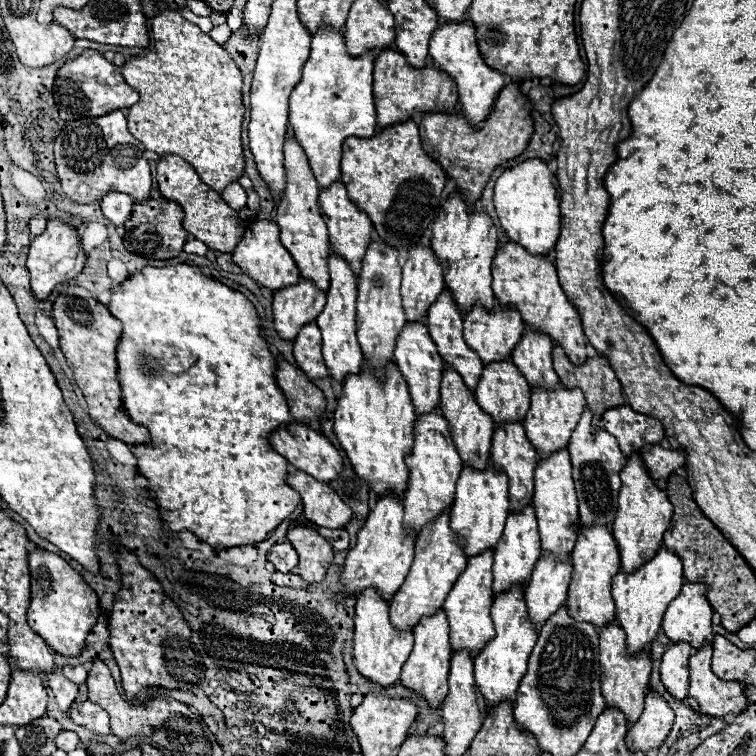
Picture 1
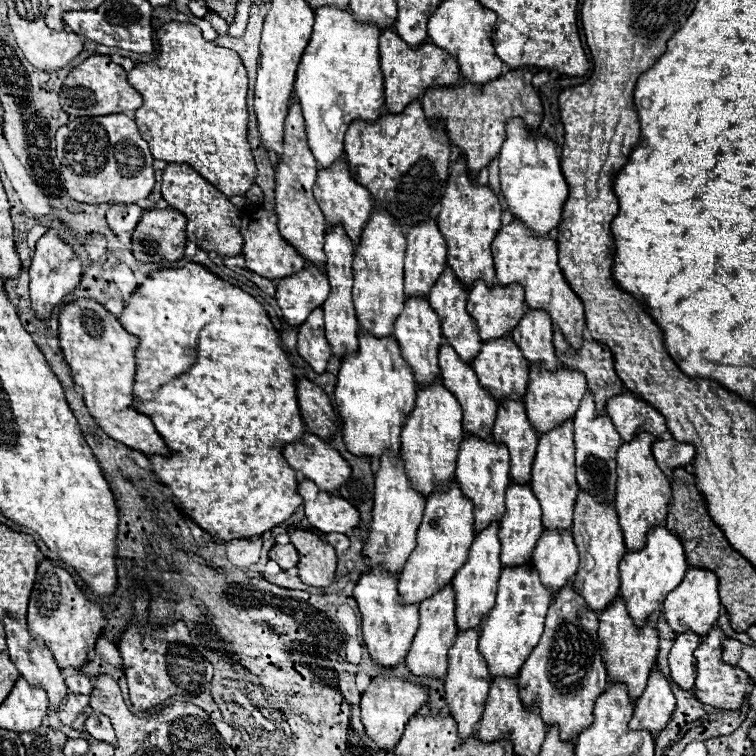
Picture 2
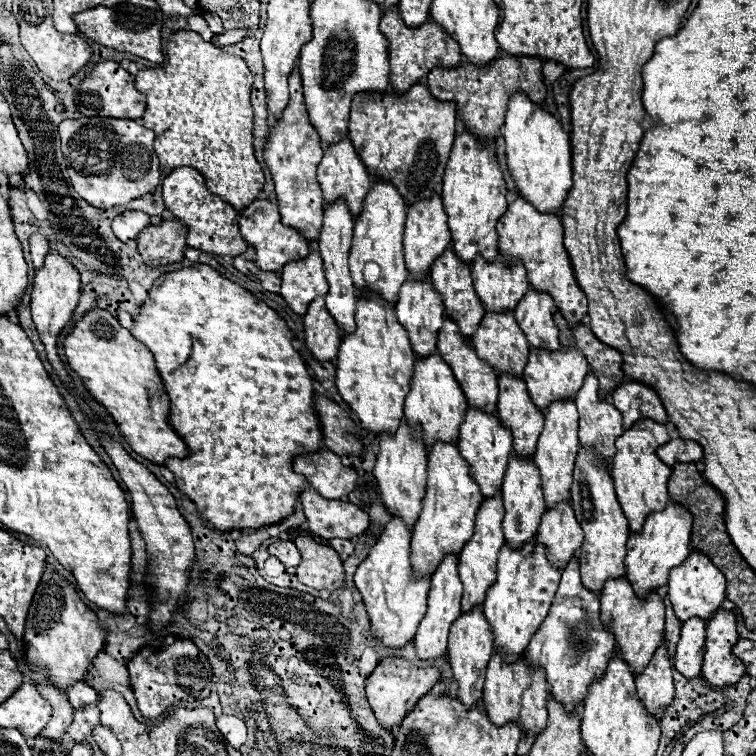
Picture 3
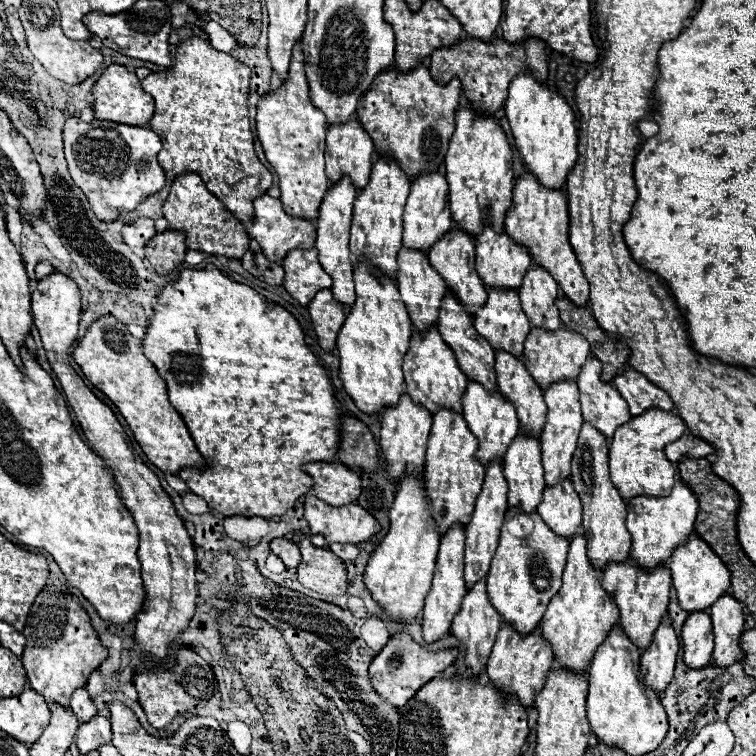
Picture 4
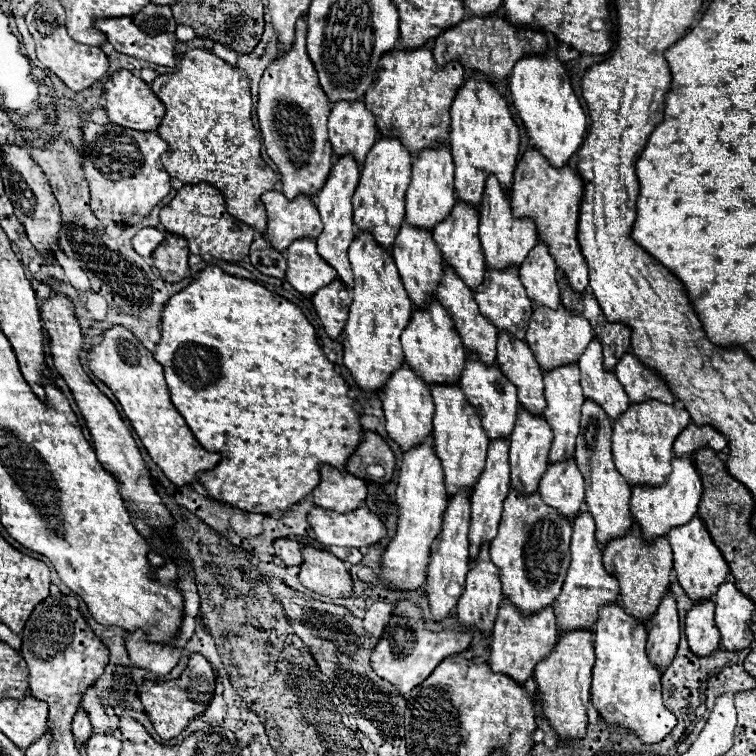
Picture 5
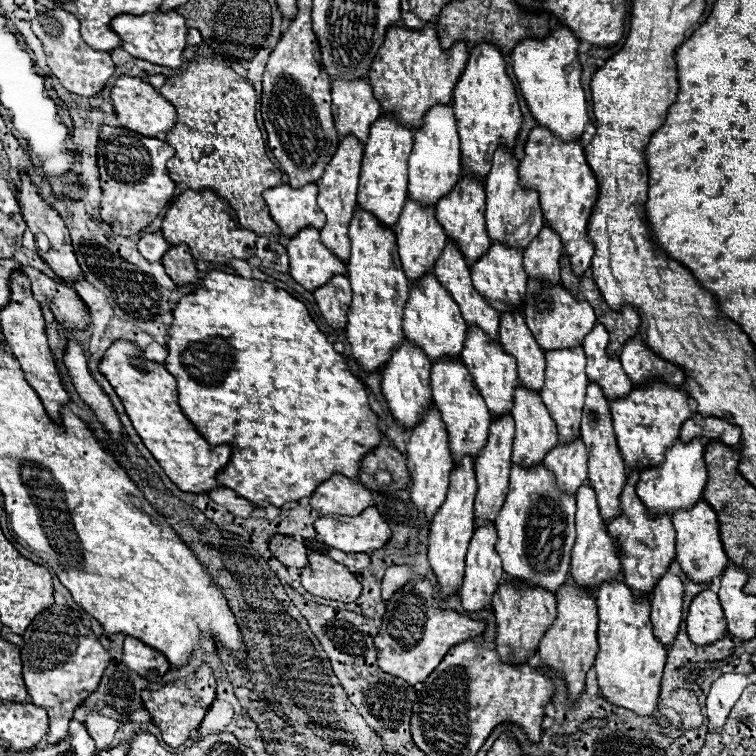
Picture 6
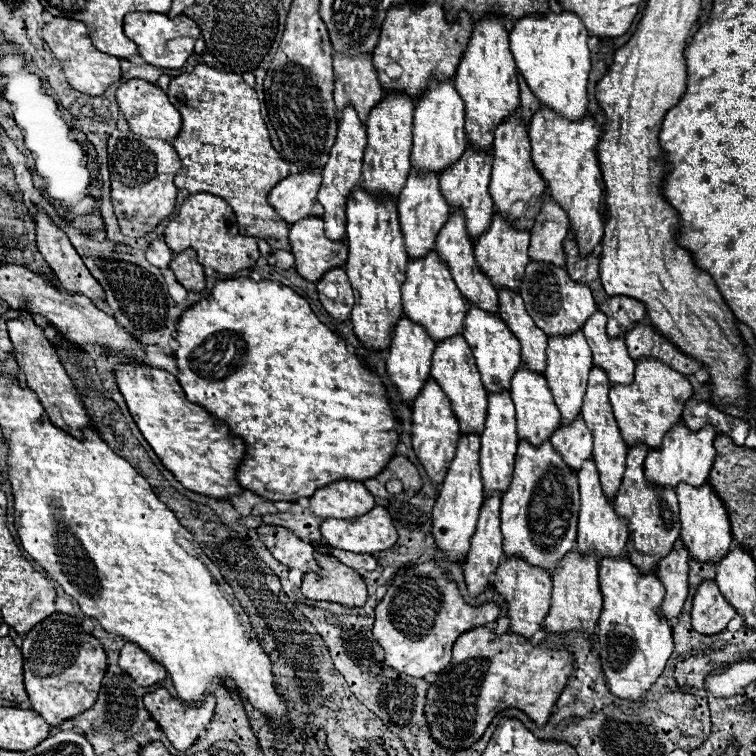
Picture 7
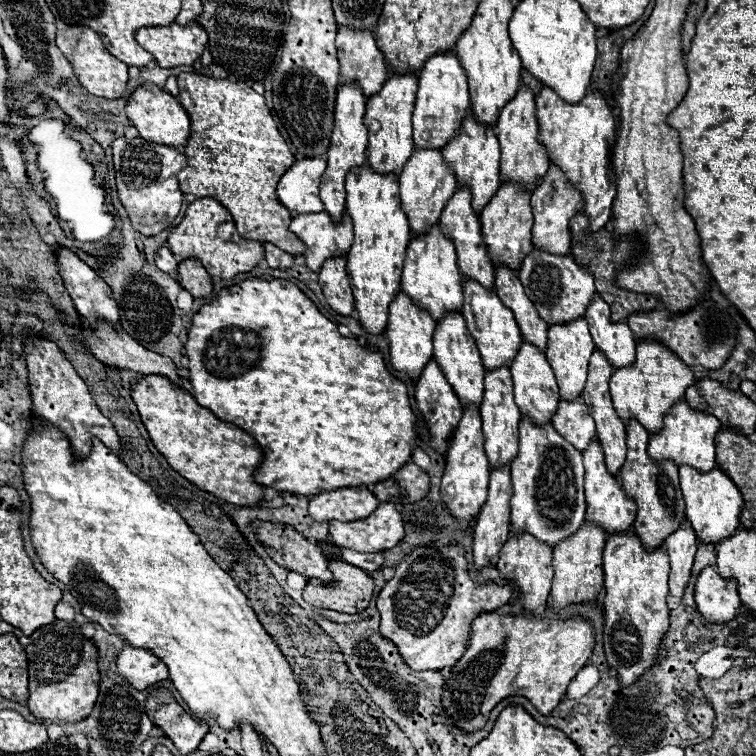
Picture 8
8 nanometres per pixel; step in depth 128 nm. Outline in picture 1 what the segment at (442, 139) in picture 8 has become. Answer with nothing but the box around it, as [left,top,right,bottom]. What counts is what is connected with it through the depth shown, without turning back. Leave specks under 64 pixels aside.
[402,246,444,322]

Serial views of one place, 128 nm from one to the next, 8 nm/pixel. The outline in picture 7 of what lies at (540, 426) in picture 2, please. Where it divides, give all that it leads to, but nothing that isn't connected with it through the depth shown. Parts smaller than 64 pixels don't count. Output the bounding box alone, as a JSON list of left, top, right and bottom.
[520,262,598,338]

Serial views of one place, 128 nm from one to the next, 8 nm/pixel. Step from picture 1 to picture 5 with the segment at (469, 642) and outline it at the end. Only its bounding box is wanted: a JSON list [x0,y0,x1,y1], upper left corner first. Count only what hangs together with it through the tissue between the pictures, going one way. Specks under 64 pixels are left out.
[470,440,510,560]

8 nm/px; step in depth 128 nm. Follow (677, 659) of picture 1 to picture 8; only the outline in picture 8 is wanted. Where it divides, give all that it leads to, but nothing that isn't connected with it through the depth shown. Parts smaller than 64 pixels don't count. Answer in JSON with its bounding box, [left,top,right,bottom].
[696,568,740,624]

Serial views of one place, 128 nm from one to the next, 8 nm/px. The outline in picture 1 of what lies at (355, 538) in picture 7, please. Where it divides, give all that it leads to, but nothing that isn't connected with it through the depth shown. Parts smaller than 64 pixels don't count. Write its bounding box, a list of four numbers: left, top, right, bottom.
[286,470,352,528]

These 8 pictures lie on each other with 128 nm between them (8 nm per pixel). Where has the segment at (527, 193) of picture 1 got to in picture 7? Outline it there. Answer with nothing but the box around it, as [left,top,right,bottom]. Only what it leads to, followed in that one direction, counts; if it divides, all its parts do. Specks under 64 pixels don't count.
[510,12,590,120]

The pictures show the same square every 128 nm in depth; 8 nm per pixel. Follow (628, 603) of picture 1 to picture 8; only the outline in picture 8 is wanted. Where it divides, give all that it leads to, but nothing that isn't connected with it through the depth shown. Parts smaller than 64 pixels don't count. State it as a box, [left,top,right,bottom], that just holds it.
[648,400,720,472]

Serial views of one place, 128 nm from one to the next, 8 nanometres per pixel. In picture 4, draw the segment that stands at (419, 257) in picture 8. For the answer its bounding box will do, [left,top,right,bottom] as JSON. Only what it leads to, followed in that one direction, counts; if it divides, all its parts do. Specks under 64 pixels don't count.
[404,326,468,414]

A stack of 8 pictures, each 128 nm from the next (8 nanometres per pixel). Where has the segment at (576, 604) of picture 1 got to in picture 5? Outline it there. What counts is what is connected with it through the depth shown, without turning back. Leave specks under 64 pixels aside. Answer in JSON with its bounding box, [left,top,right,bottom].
[574,400,632,548]

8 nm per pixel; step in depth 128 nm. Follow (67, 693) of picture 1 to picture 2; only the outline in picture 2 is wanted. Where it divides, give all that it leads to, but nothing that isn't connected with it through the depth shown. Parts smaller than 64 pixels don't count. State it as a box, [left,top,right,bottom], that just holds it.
[58,690,90,726]

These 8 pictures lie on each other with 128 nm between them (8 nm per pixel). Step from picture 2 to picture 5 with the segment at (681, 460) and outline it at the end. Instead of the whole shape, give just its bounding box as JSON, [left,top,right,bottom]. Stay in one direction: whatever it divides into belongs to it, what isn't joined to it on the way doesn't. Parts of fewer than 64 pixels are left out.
[672,424,728,456]

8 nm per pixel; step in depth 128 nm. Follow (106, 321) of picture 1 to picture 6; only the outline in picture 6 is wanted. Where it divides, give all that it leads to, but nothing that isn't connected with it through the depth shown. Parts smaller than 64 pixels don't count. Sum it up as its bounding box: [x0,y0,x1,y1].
[98,340,230,492]

